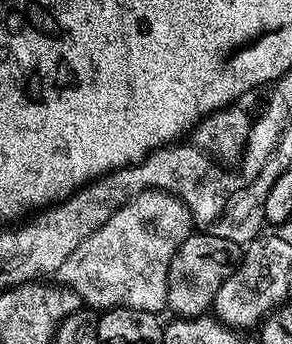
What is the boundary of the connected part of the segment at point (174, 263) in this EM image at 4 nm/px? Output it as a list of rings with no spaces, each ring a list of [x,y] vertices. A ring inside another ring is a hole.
[[[207,234],[207,236],[191,235],[177,250],[177,254],[171,259],[171,265],[167,271],[167,308],[170,311],[175,311],[174,315],[179,318],[204,315],[214,305],[217,290],[221,290],[223,280],[231,273],[231,269],[235,267],[240,256],[240,249],[233,241],[214,234]]]

